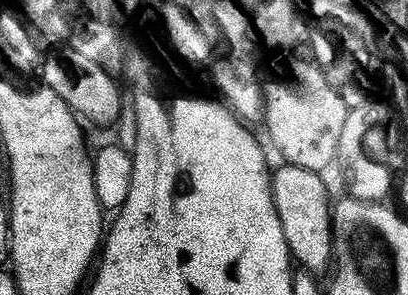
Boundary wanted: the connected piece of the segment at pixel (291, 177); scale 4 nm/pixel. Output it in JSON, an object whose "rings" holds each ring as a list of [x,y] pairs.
{"rings":[[[286,164],[271,174],[271,195],[285,232],[291,257],[304,271],[326,271],[331,265],[331,206],[327,202],[324,175],[317,170],[306,170]]]}

